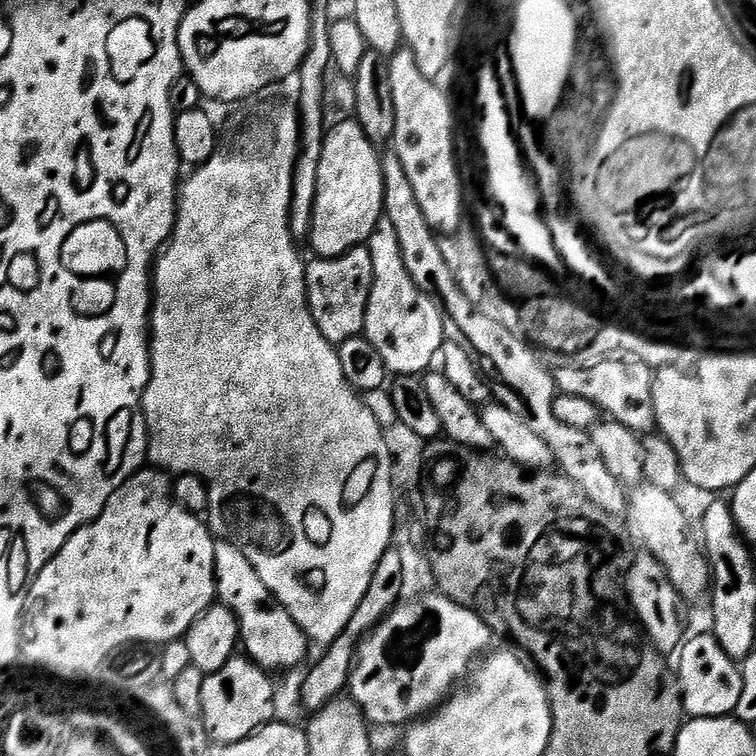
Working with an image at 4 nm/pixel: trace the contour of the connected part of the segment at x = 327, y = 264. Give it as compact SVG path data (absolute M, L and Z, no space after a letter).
M361 246L329 260L316 258L313 261L304 270L308 305L318 330L332 345L339 346L363 333L374 274L372 259L367 247Z

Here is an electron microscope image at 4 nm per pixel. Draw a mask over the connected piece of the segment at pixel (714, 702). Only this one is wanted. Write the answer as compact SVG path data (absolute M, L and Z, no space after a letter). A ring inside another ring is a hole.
M707 635L685 639L678 652L678 679L680 693L684 696L684 711L692 718L732 716L742 698L741 665L728 657L715 635Z

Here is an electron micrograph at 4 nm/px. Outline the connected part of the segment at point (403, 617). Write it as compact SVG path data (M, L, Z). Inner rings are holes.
M432 590L429 596L407 600L397 604L388 617L369 636L365 636L356 654L350 696L359 706L365 721L372 726L404 726L439 708L453 689L469 675L478 658L489 651L488 643L494 637L493 629L482 622L478 614L466 610L466 606L458 606L458 602L454 602L449 596L440 595L439 591Z

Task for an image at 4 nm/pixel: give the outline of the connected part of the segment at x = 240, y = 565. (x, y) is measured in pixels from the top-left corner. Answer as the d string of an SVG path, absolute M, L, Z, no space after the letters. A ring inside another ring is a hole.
M220 542L216 545L216 595L219 603L223 607L229 608L236 616L236 621L240 627L239 643L245 648L247 659L253 664L259 664L265 670L272 668L286 668L285 670L299 669L308 656L310 641L308 635L303 632L294 618L285 608L272 597L272 591L258 578L258 570L250 566L246 554L236 544L231 542Z

